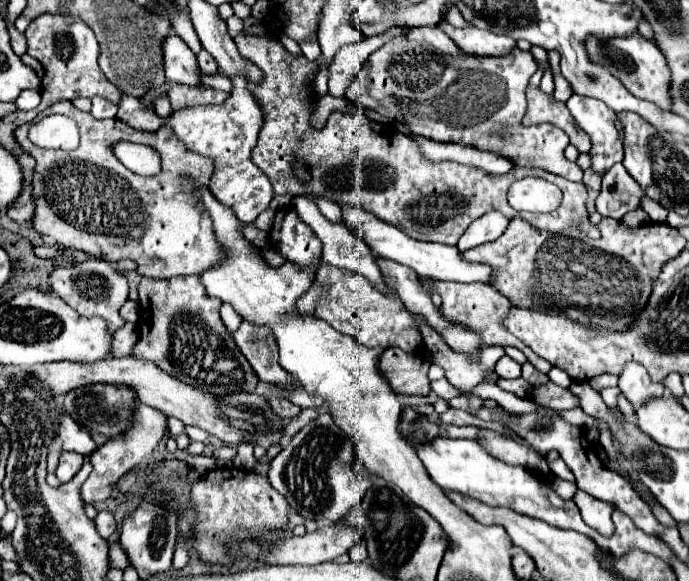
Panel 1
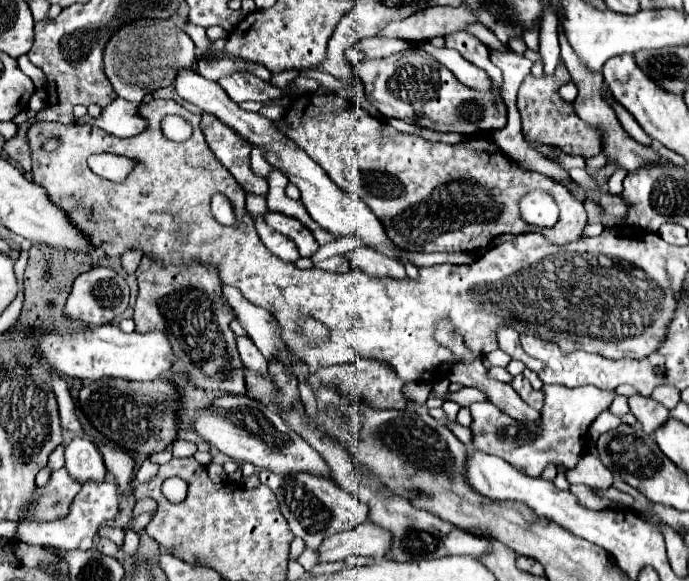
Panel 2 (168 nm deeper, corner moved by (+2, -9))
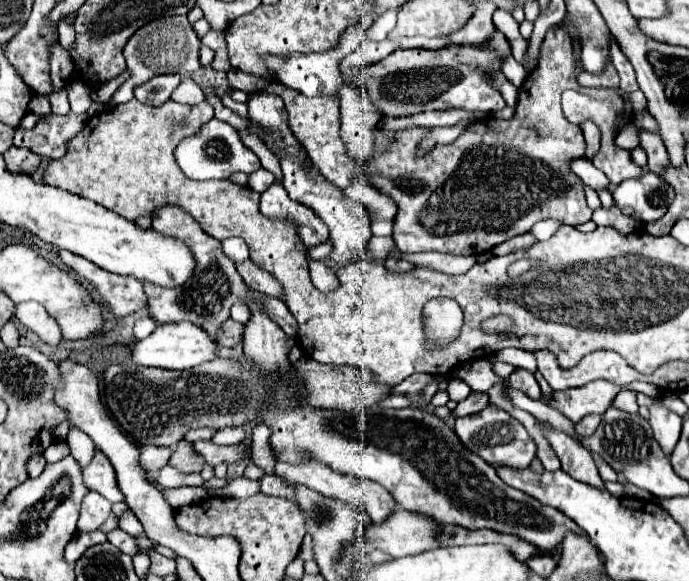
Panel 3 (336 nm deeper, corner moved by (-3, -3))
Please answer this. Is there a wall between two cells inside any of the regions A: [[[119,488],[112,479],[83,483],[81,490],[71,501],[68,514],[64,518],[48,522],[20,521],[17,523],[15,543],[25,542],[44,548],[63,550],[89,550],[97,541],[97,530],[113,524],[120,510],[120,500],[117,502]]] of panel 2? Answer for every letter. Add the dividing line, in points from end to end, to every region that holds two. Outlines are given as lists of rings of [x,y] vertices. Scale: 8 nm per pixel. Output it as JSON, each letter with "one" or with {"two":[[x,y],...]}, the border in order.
{"A":"one"}

